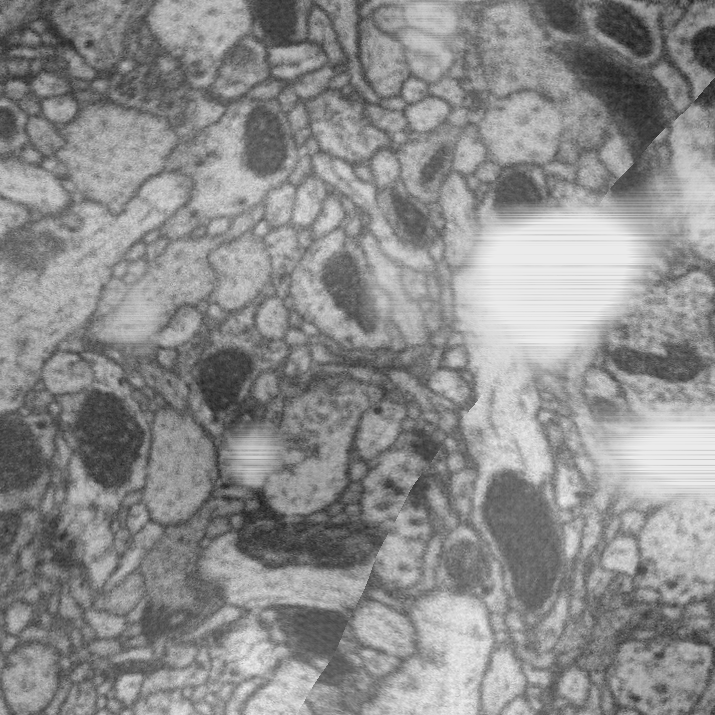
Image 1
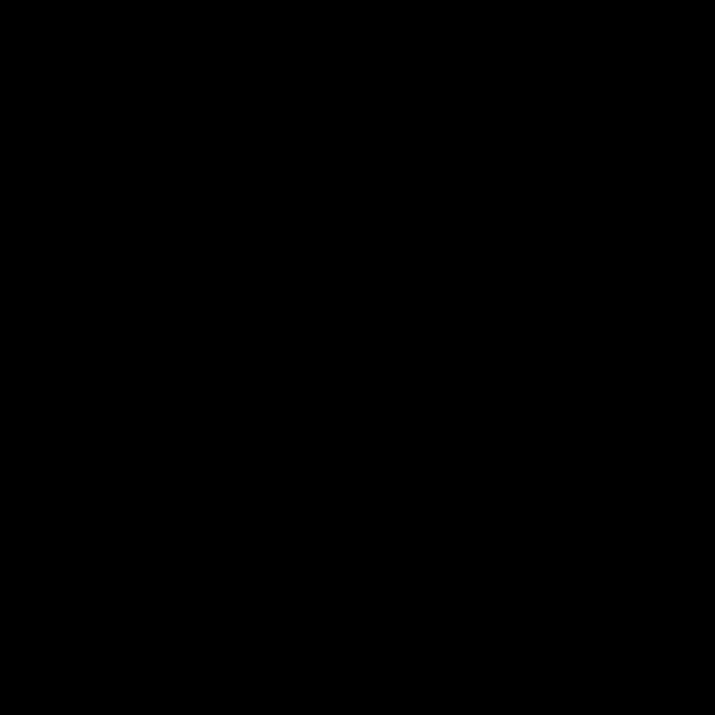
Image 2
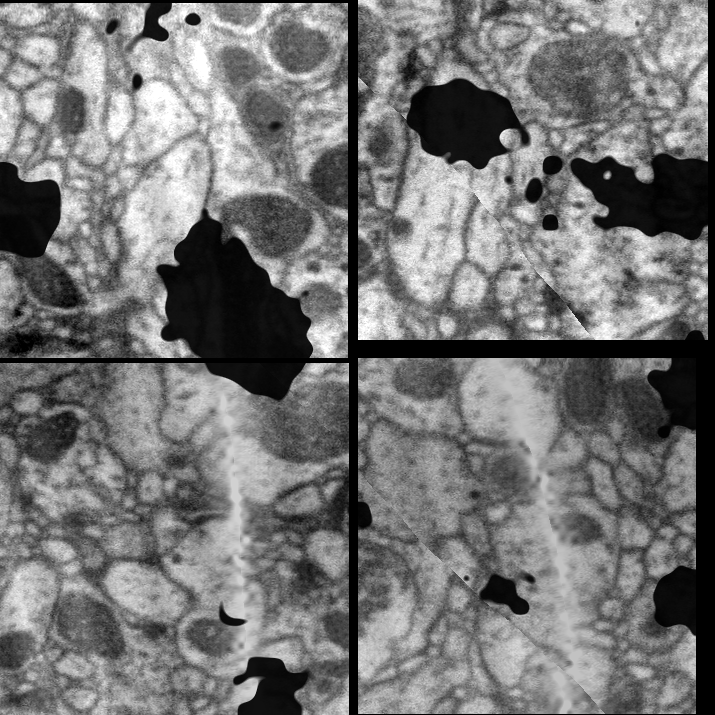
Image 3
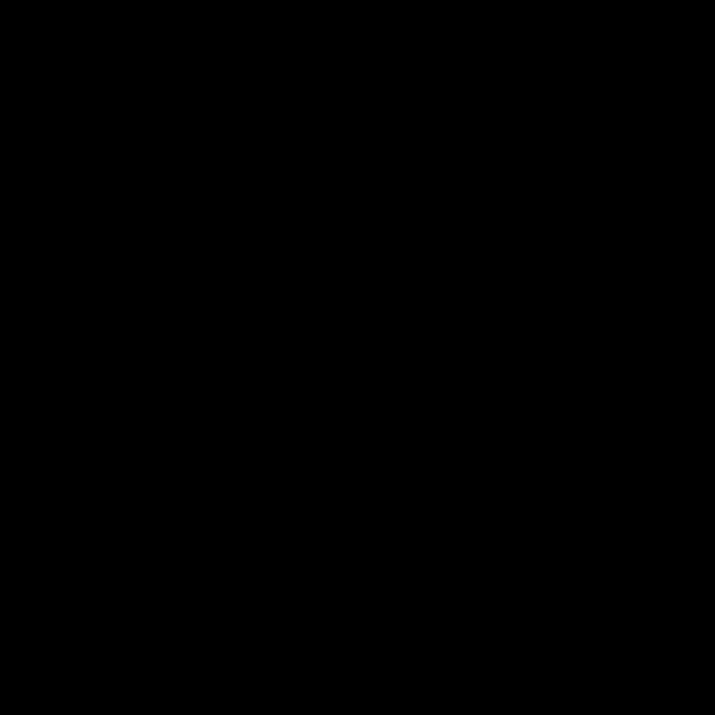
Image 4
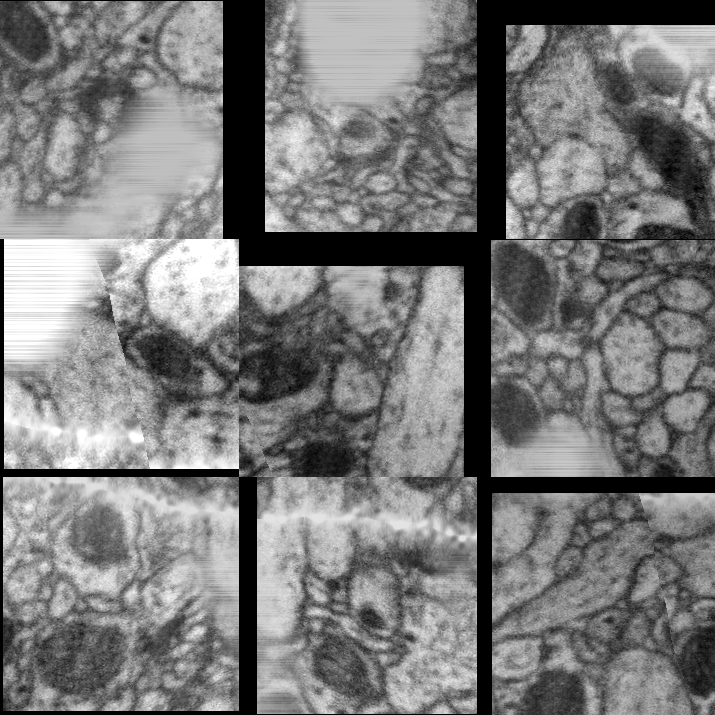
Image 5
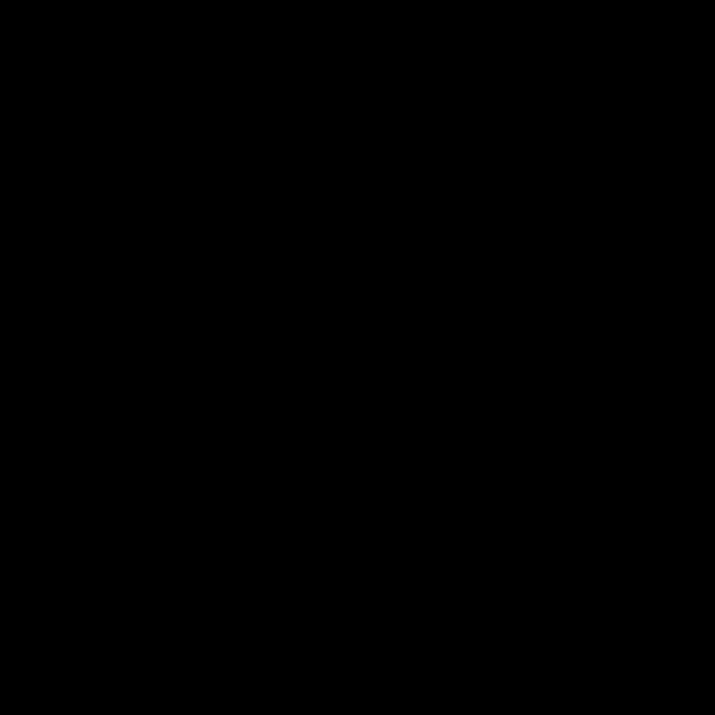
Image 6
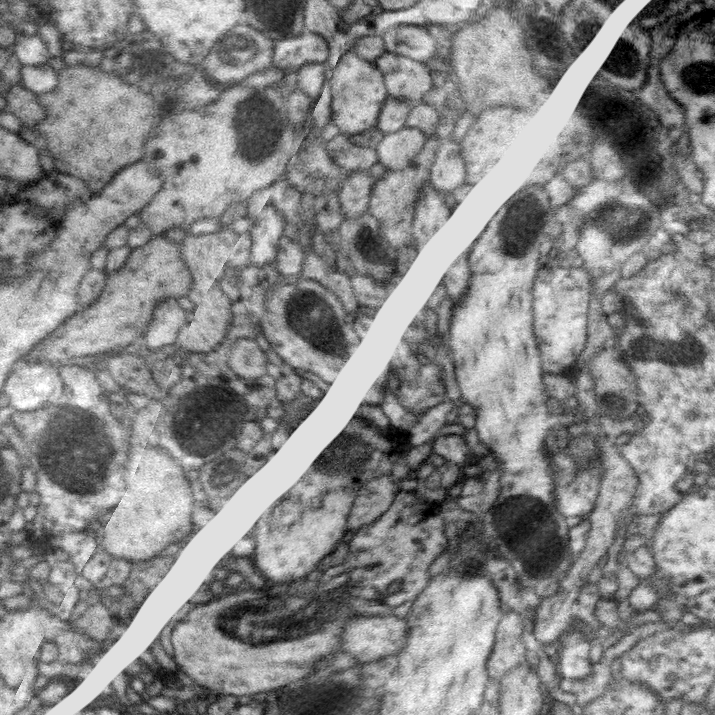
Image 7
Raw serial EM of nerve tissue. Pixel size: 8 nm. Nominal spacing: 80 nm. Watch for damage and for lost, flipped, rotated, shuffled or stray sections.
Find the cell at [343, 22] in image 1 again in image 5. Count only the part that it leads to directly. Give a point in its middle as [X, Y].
[587, 253]

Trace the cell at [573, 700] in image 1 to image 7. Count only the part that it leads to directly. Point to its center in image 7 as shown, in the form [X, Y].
[573, 643]

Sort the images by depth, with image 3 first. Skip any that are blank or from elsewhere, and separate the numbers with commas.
3, 5, 7, 1

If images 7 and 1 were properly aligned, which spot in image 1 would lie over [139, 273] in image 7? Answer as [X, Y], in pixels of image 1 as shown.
[160, 277]

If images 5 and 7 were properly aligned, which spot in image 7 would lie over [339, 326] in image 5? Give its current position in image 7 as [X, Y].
[347, 579]

